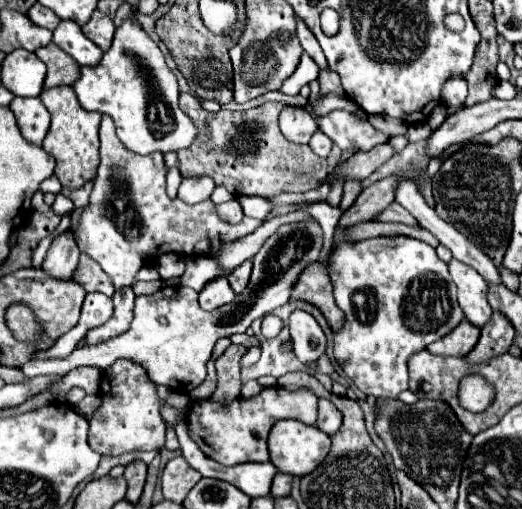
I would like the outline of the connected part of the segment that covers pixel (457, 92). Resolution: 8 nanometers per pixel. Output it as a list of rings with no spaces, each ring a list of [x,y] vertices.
[[[451,80],[449,88],[443,88],[443,104],[449,104],[451,108],[461,108],[467,98],[467,84],[463,80]]]

